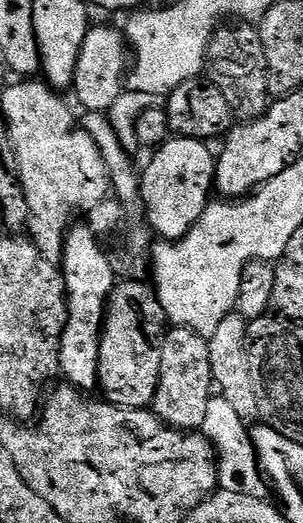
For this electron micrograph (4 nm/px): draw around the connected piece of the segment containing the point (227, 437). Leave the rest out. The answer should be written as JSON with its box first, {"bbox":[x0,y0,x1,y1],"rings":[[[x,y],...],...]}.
{"bbox":[202,395,270,500],"rings":[[[213,395],[206,403],[206,419],[202,432],[216,450],[216,480],[219,488],[250,495],[251,498],[269,500],[270,486],[256,461],[249,426],[238,415],[238,411],[234,411],[234,406],[226,403],[224,397]]]}

